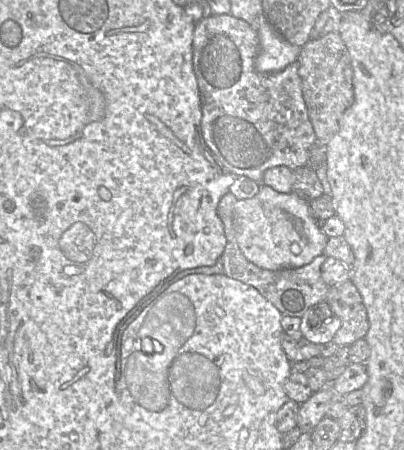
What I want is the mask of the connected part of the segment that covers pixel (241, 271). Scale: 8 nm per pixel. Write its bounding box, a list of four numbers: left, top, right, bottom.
[217,192,329,318]

